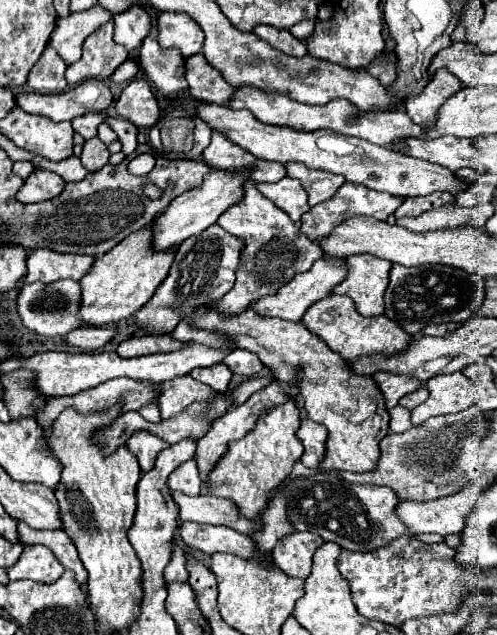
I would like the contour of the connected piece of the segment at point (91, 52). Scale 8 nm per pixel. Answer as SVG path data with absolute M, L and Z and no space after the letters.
M113 21L101 25L83 41L83 57L67 67L67 81L71 85L85 79L107 79L127 59L127 49L113 41Z

